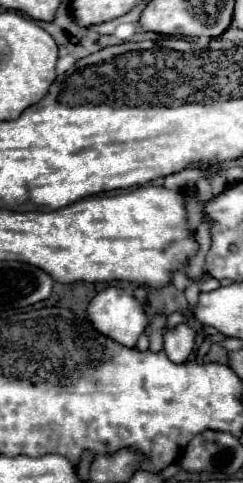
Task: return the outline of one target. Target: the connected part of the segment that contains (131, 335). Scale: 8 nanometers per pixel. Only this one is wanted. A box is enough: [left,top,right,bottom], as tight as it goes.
[88,286,148,348]

